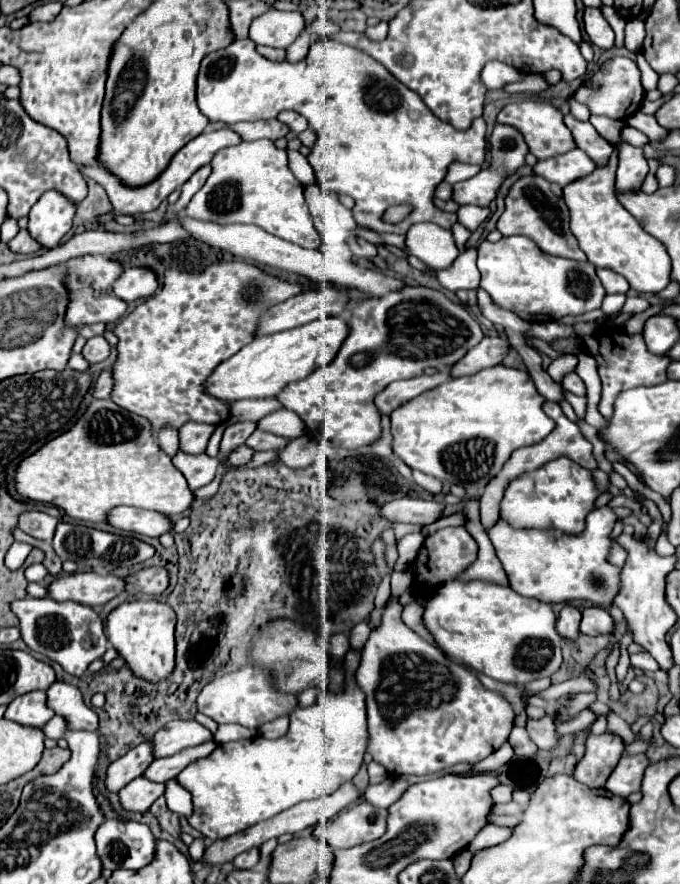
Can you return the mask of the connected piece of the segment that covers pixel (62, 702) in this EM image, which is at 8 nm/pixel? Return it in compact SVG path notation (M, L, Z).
M55 681L47 689L47 703L49 709L55 711L55 715L65 719L71 731L97 731L97 713L83 703L81 691L77 687Z

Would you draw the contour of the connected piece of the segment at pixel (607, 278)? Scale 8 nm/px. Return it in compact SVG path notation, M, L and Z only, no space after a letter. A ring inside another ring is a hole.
M597 269L597 275L607 291L607 295L613 295L613 293L627 293L629 291L629 283L625 277L609 271L609 269Z

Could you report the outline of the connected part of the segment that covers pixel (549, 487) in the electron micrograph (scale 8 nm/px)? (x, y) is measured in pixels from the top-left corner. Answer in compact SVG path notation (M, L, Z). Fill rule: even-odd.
M559 457L509 483L501 501L501 517L513 527L541 527L559 529L563 533L581 533L585 528L585 518L595 508L599 495L589 470L567 457Z

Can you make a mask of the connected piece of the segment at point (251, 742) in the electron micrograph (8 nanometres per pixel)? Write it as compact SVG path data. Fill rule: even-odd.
M355 677L347 679L347 689L345 689L345 693L329 693L329 691L325 691L325 693L319 695L319 699L317 699L315 705L293 711L293 713L289 715L289 719L291 719L291 725L289 725L287 735L283 735L283 737L279 737L279 739L275 739L275 741L263 739L263 737L253 737L253 739L245 739L245 741L235 741L235 743L221 743L221 745L215 747L215 751L213 751L209 757L197 759L197 763L189 763L189 767L185 767L185 769L177 775L177 781L179 781L181 785L185 785L185 787L189 789L189 793L193 795L193 815L189 817L189 825L191 825L193 829L197 829L199 833L203 833L203 835L209 837L211 841L221 839L221 837L229 837L229 835L233 835L233 833L239 833L239 831L243 831L243 829L247 829L247 827L251 827L251 825L255 825L255 823L259 823L259 821L265 821L265 819L269 819L269 817L273 817L273 815L277 815L277 813L281 813L281 811L293 807L293 805L299 803L299 801L315 799L315 797L321 797L321 795L329 795L329 793L333 793L339 785L343 785L343 783L347 783L347 781L353 779L353 775L359 771L359 767L361 767L361 763L363 763L363 753L365 753L365 745L367 745L365 693L357 687Z

